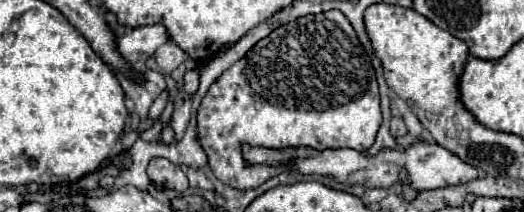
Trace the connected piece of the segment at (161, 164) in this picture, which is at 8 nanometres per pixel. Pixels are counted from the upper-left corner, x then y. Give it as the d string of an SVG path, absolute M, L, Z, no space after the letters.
M153 157L149 161L147 175L151 177L151 181L155 185L163 185L163 187L169 187L169 189L175 189L175 191L187 191L189 189L189 181L187 181L185 173L181 171L179 165L171 163L169 159Z

